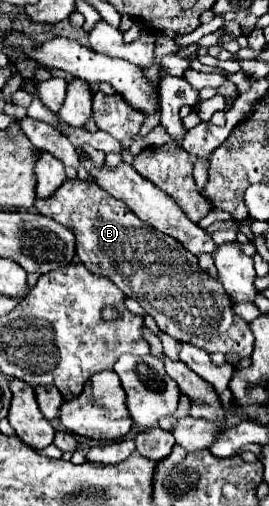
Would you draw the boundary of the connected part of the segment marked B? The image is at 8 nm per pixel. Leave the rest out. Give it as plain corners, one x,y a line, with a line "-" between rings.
67,178
49,198
37,198
33,206
39,214
55,218
67,228
71,228
75,232
75,250
81,262
91,272
113,280
127,296
135,298
143,306
143,310
155,318
157,326
169,336
173,336
175,340
197,344
209,354
235,352
239,356
249,356
253,352
253,332
249,324
233,312
233,302
229,300
229,296
225,296
225,290
221,288
221,284
209,278
207,272
203,272
197,266
197,258
185,252
185,248
177,244
177,240
149,228
149,224
141,222
129,210
129,206
125,206
125,202
107,194
97,182

